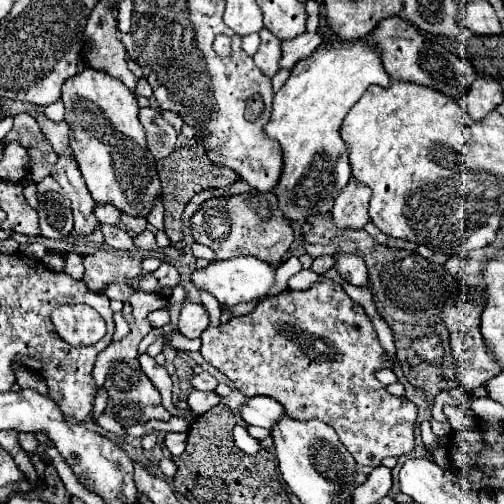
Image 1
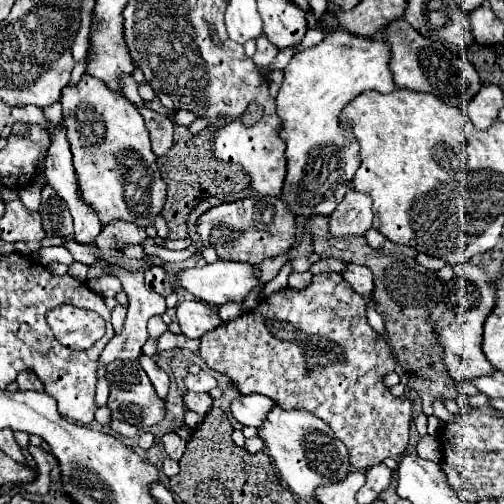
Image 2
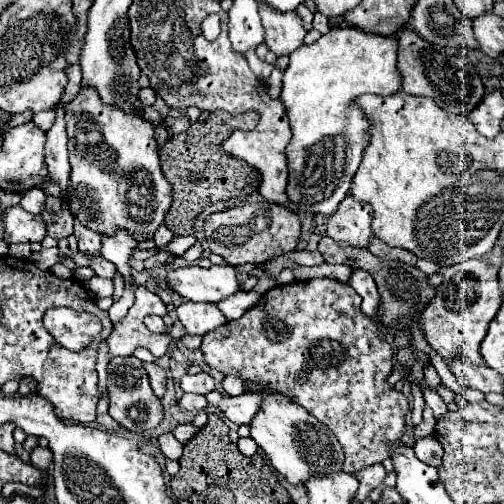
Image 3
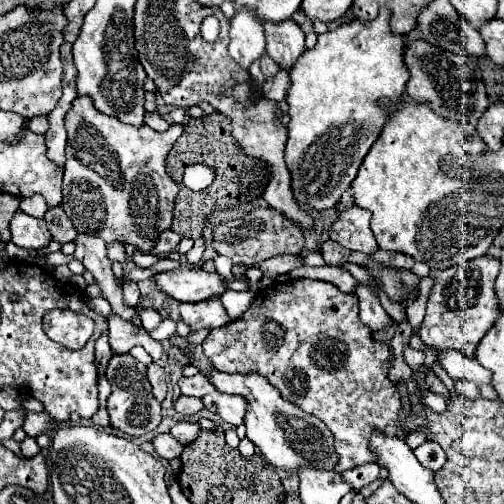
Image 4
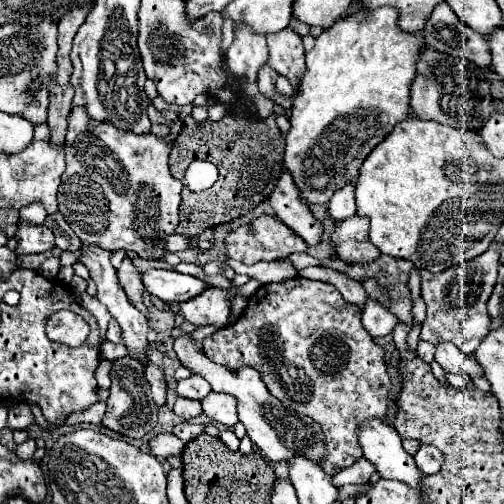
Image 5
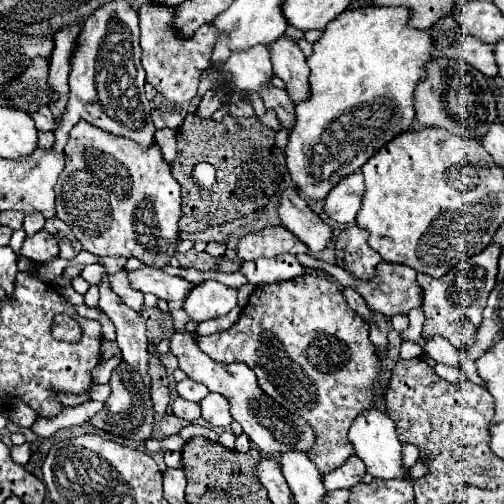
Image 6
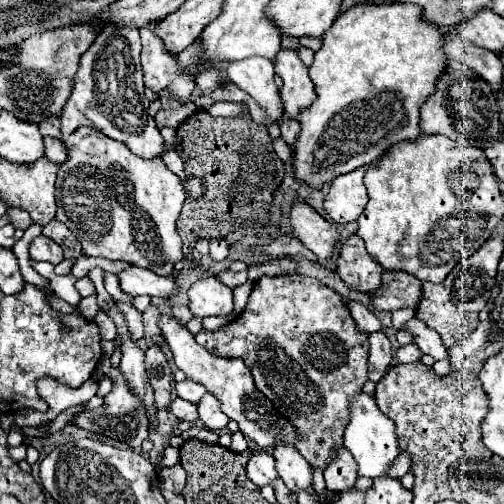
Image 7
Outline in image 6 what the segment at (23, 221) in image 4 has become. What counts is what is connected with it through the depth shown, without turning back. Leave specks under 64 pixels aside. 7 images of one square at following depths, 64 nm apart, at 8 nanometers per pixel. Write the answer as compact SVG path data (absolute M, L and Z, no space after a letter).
M46 230L34 234L32 238L26 238L22 244L22 256L34 260L36 264L50 262L50 260L58 258L58 254L60 254L58 242L54 236L48 236Z

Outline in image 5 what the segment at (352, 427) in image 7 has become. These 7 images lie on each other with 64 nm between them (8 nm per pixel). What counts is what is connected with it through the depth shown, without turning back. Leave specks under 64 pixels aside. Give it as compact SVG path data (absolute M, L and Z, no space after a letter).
M368 418L358 426L356 434L364 458L376 468L380 478L400 480L418 490L424 476L414 464L414 458L404 452L402 438L390 424L378 418Z

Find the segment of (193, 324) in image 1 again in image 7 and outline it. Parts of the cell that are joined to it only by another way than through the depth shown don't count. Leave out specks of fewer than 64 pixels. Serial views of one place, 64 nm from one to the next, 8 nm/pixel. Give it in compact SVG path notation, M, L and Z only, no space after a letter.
M216 276L196 280L190 290L190 310L198 318L226 316L232 312L232 288L222 284Z

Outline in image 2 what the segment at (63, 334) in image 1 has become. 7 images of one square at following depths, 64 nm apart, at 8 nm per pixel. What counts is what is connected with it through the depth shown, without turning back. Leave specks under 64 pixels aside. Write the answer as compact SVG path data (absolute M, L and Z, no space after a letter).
M57 306L47 312L46 322L56 340L70 350L86 350L104 336L104 320L84 308Z

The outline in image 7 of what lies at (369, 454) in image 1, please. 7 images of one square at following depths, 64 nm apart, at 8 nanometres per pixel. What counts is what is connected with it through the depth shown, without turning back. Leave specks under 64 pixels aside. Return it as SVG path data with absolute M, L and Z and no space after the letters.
M280 274L280 276L274 276L274 278L262 276L262 278L258 278L258 280L254 282L254 288L252 288L252 292L250 292L250 298L248 298L248 304L246 304L244 312L238 314L230 324L222 326L222 328L216 330L216 332L200 330L200 332L196 334L196 342L198 342L200 346L204 346L208 352L214 352L216 356L242 358L242 360L244 360L244 364L250 368L250 372L252 372L252 376L254 376L256 388L258 388L258 390L274 404L274 408L276 408L284 418L288 418L290 424L296 428L296 432L298 432L298 436L300 436L300 440L296 442L296 450L298 450L312 466L322 468L322 466L330 460L330 456L332 456L332 446L342 446L342 432L344 432L344 428L346 428L346 424L348 424L348 398L354 396L356 392L362 392L362 386L364 386L364 382L368 380L368 336L356 332L356 324L352 324L352 318L350 318L350 314L348 314L348 308L344 306L342 298L340 298L334 290L322 286L316 278L300 276L300 274Z

